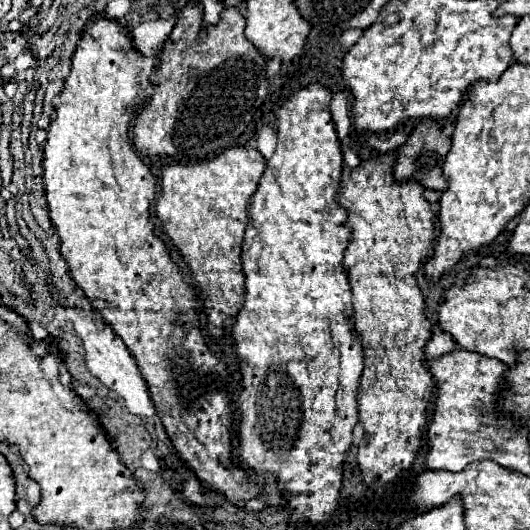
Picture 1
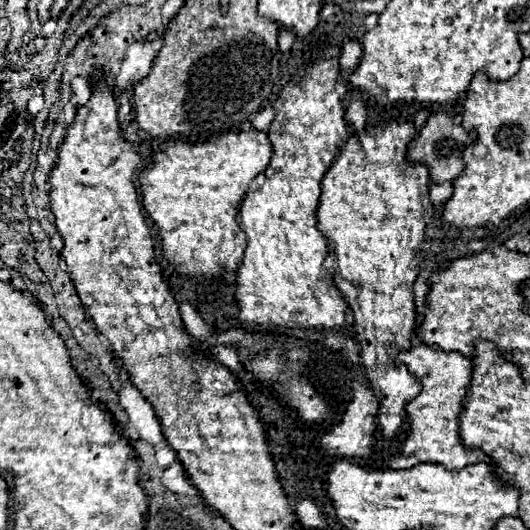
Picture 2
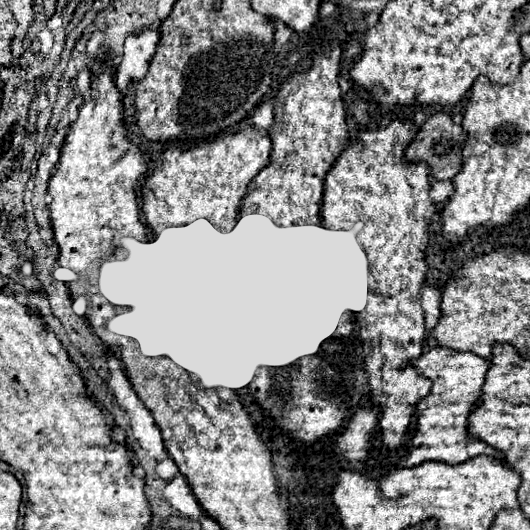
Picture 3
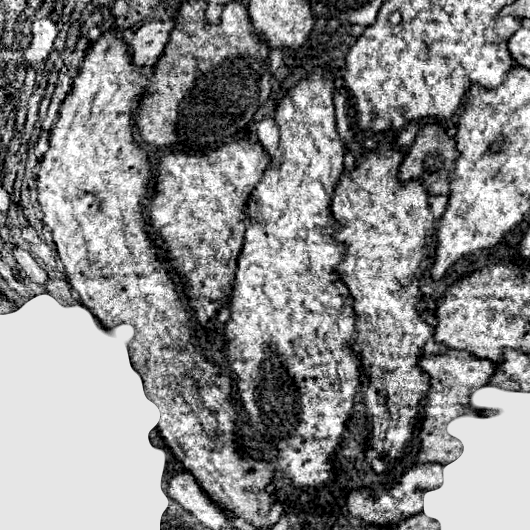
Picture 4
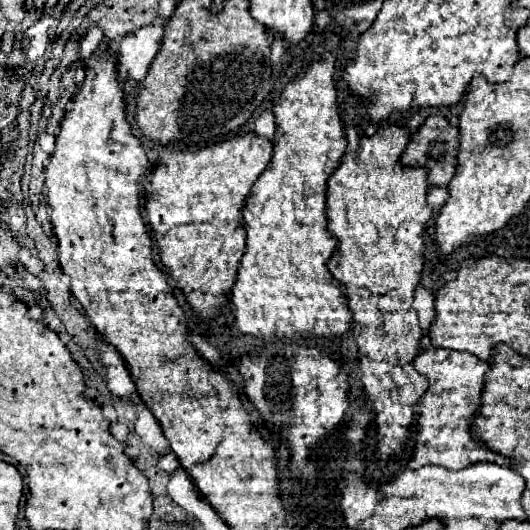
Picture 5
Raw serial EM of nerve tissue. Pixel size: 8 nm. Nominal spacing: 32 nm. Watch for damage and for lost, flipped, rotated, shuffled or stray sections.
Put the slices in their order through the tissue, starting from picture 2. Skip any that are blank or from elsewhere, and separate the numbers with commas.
2, 3, 5, 4, 1

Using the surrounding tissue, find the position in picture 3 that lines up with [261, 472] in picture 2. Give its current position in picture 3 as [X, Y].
[262, 489]

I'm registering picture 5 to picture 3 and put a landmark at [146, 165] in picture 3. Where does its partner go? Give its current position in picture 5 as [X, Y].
[146, 161]

